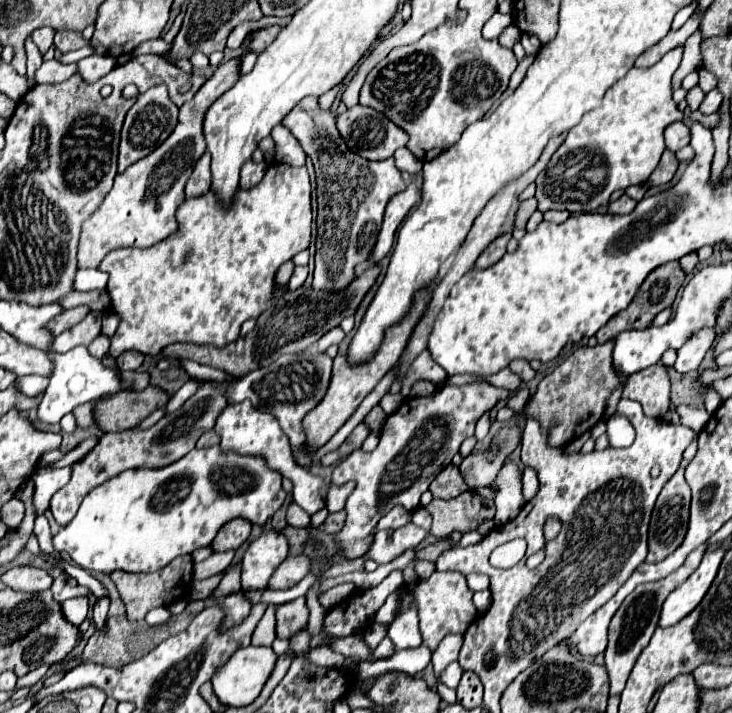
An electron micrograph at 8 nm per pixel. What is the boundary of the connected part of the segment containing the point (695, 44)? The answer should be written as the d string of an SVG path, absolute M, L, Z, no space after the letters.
M696 29L696 31L688 37L688 41L686 41L686 45L684 45L684 57L682 57L680 67L678 67L676 73L674 73L674 79L672 79L672 91L680 89L680 87L682 87L682 79L684 79L688 73L696 71L696 69L702 65L700 41L702 41L702 35L700 35L700 29Z

